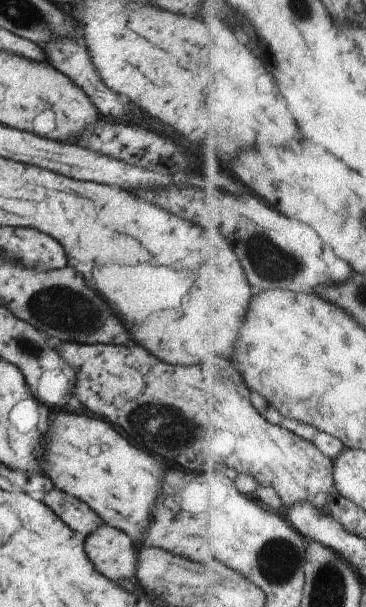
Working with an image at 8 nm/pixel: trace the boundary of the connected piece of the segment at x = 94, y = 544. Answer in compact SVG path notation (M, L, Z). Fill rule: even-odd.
M101 523L84 538L86 555L103 576L115 583L135 579L138 546L126 532Z

